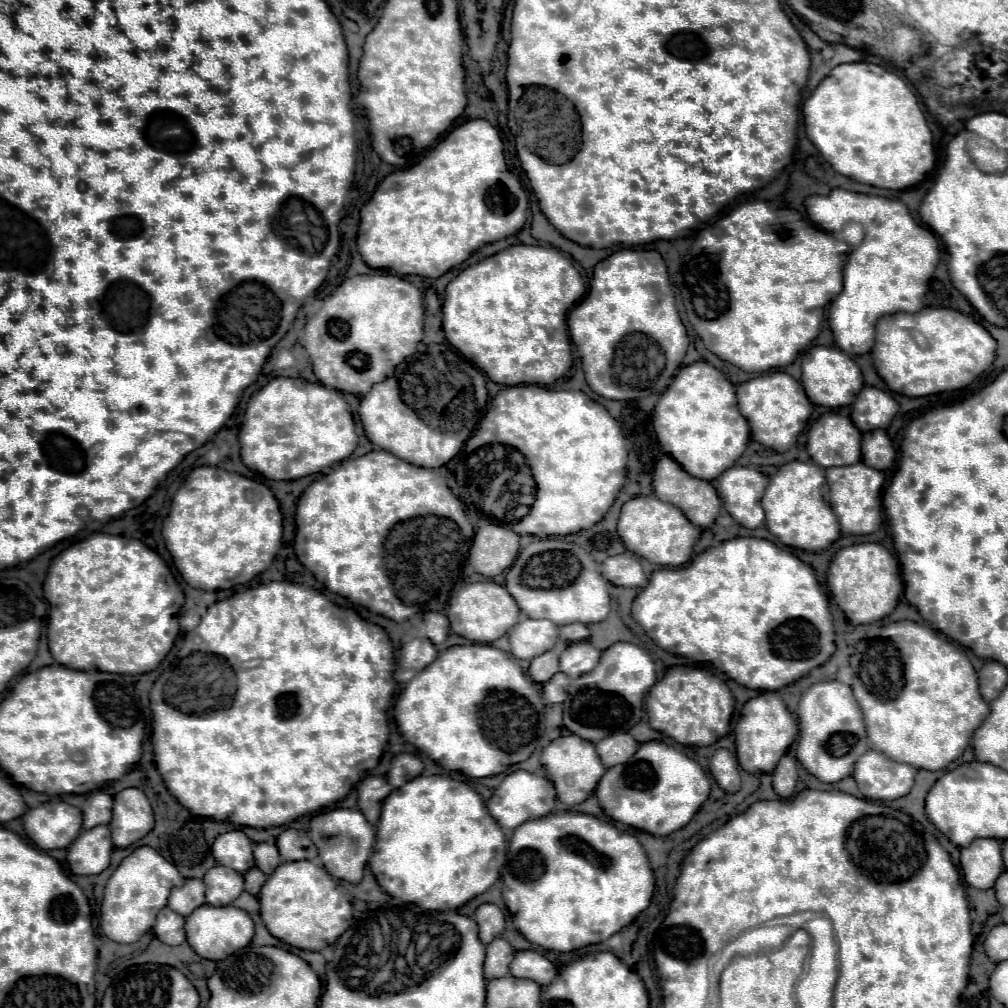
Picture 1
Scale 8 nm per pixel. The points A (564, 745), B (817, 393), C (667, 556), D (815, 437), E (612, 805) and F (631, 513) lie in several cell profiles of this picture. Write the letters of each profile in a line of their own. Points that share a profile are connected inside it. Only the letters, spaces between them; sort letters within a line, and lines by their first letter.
A
B
C F
D
E

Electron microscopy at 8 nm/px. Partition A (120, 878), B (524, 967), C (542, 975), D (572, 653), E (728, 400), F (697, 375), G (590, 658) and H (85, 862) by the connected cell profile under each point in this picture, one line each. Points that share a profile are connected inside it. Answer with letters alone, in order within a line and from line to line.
A
B C
D G
E F
H

